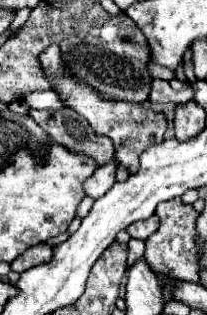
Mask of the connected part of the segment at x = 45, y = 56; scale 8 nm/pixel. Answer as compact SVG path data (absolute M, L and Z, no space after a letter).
M49 46L41 56L41 66L45 70L47 76L51 76L53 80L53 88L59 94L59 98L73 108L77 114L81 114L83 118L87 118L87 122L91 124L91 128L101 134L111 138L113 146L115 146L115 158L127 166L129 174L135 174L139 170L139 156L145 148L149 148L151 144L159 144L163 140L165 128L167 128L167 120L163 114L153 112L153 110L145 110L139 108L139 104L117 104L117 102L109 102L99 98L99 94L95 90L91 90L87 84L77 84L67 76L67 70L63 66L63 60L59 60L59 46Z

